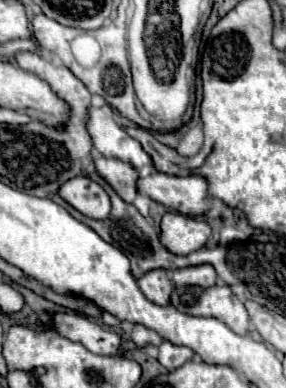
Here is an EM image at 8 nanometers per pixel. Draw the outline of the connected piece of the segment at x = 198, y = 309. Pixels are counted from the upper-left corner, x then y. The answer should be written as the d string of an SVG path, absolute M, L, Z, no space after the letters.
M228 285L224 287L180 287L172 291L170 303L194 317L214 317L222 323L226 323L234 333L246 335L250 329L248 313L244 305L238 301L238 297L230 291Z

